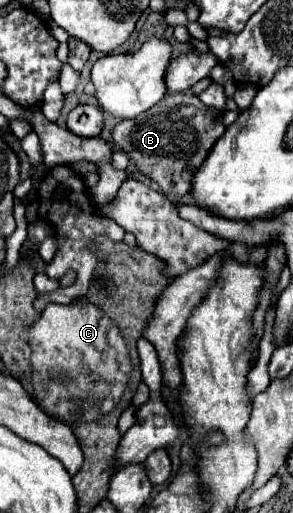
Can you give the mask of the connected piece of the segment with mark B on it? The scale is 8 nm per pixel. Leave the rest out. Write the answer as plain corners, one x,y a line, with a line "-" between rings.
165,94
161,104
149,108
133,120
123,120
113,130
115,146
127,152
135,168
149,176
165,194
187,194
197,168
209,156
213,144
223,136
223,112
201,104
201,100
187,94

